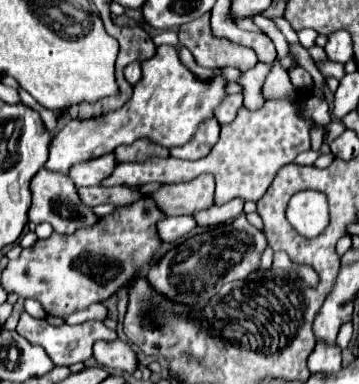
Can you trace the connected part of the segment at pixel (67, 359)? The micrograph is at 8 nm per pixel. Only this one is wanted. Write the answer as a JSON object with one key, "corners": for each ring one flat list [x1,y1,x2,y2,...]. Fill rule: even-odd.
{"corners":[[21,313,19,317,19,325,17,325,17,333,23,335,29,343,33,345,41,345,49,357,53,357,53,363,55,365,73,365,73,363,79,363,79,361,87,361,93,357,93,345,95,341,103,339,103,341,115,341,117,339,117,333,107,329,103,325,103,321,87,321,83,325,61,325,61,327,53,327,49,325,45,319,35,319,31,317,29,313]]}

